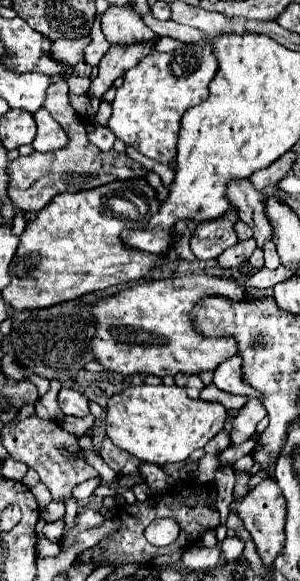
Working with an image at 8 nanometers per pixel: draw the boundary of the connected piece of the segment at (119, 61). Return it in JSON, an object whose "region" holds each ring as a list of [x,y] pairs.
{"region":[[[145,43],[137,47],[111,47],[99,61],[99,75],[91,81],[89,91],[85,95],[89,99],[91,97],[101,99],[105,91],[113,85],[113,81],[131,67],[135,67],[147,53],[151,53],[151,47]]]}

